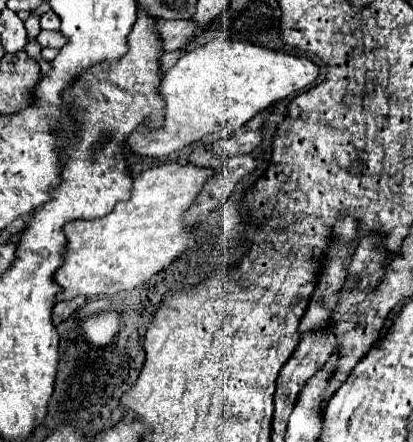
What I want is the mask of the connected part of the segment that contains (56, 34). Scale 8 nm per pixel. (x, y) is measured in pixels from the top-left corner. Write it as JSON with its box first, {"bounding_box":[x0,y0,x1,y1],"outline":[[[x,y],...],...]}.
{"bounding_box":[37,31,67,49],"outline":[[[41,31],[37,35],[37,43],[41,47],[57,47],[57,49],[61,49],[63,45],[67,45],[67,37],[61,31]]]}

